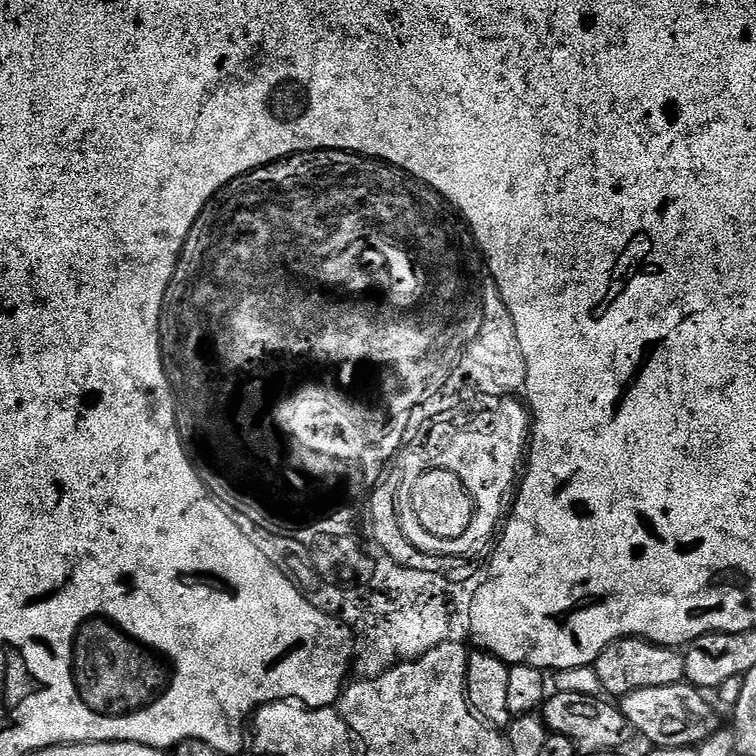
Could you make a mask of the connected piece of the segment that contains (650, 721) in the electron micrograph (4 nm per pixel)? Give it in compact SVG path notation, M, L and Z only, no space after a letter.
M687 682L668 687L648 687L623 697L620 709L633 731L644 736L657 748L697 747L722 726L713 706L706 702L699 689Z

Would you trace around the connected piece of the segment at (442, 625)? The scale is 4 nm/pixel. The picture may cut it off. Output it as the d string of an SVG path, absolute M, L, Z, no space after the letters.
M396 570L400 572L381 571L373 580L370 580L367 586L359 587L341 587L338 585L326 585L319 583L317 585L317 594L309 593L308 601L316 609L331 616L338 616L341 623L352 629L357 635L359 641L366 648L362 650L364 658L363 675L367 679L380 676L381 673L387 672L389 668L396 667L399 663L405 663L409 660L417 660L429 652L430 649L436 648L442 644L457 644L467 641L467 633L460 630L454 630L454 625L450 622L452 612L442 612L440 606L434 604L424 604L424 598L421 596L420 580L414 578L414 570Z

